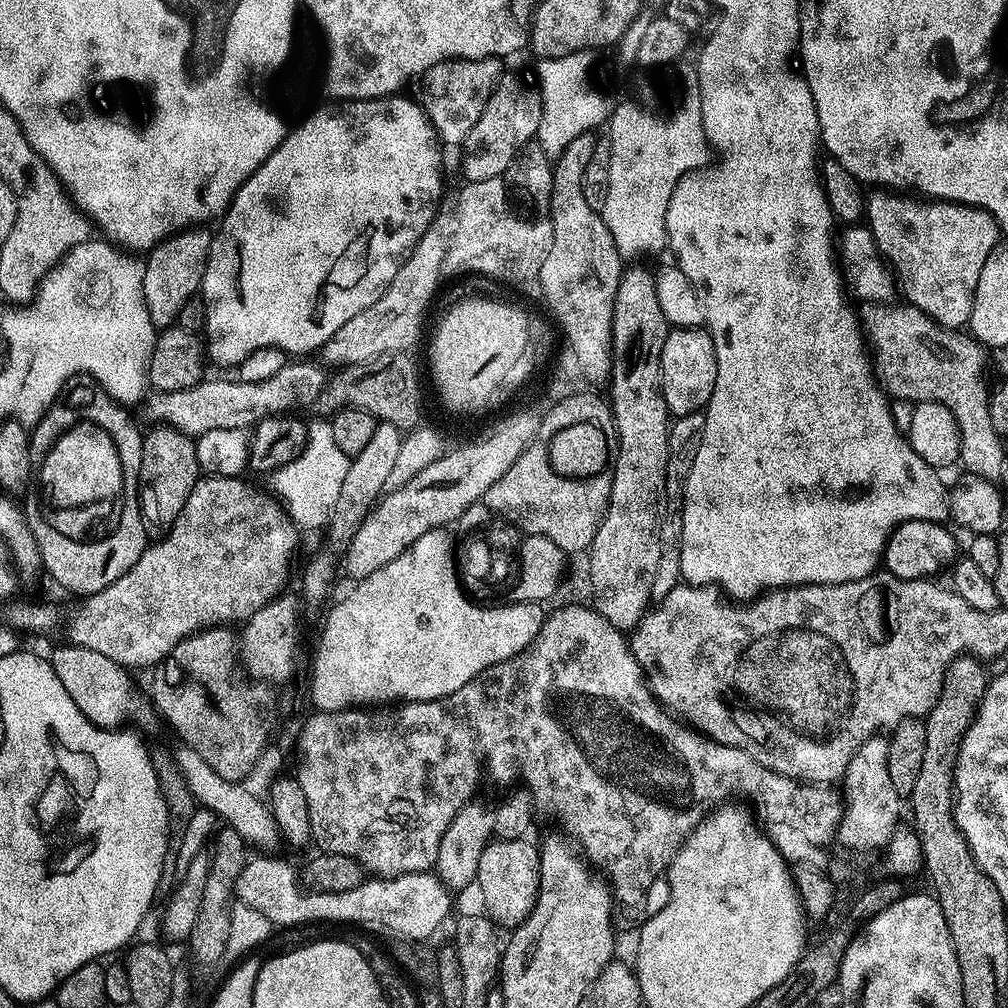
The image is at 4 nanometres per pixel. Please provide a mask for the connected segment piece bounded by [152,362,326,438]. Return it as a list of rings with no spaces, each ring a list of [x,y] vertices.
[[[288,362],[284,368],[274,374],[272,378],[266,378],[257,384],[242,381],[239,378],[233,380],[211,380],[205,378],[190,390],[174,390],[153,395],[152,412],[157,416],[157,421],[172,425],[179,432],[184,432],[193,438],[206,434],[206,430],[230,430],[231,428],[251,429],[260,420],[267,416],[278,416],[291,413],[292,408],[304,408],[315,405],[321,391],[326,385],[326,375],[316,364],[294,364]]]

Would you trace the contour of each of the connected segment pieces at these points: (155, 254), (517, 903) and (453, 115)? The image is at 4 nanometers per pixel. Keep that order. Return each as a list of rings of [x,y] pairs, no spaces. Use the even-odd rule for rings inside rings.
[[[204,226],[182,228],[160,241],[147,253],[142,290],[146,298],[146,310],[150,310],[152,325],[158,330],[173,327],[178,318],[178,310],[182,310],[182,306],[186,306],[186,302],[199,293],[213,237],[213,233],[206,229]]]
[[[493,838],[489,840],[488,845],[482,850],[482,858],[478,858],[478,870],[476,871],[476,878],[474,881],[475,887],[480,887],[480,892],[484,895],[484,908],[488,919],[493,920],[497,926],[504,930],[511,930],[519,926],[532,913],[532,907],[536,901],[536,895],[540,889],[540,850],[535,843],[531,844],[531,839],[525,838],[522,840],[502,840]]]
[[[494,56],[485,60],[447,60],[438,62],[438,66],[430,66],[430,70],[424,72],[419,81],[418,104],[445,145],[463,145],[470,130],[474,130],[474,122],[482,118],[482,110],[486,110],[486,102],[502,75],[500,64],[501,61]]]

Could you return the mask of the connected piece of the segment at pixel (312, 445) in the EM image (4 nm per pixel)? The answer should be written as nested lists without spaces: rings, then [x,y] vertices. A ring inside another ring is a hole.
[[[324,418],[315,419],[307,421],[308,433],[304,448],[294,459],[286,462],[286,466],[277,468],[270,476],[279,503],[288,519],[300,530],[323,529],[327,525],[332,517],[334,502],[338,502],[338,494],[342,491],[342,482],[346,479],[350,459],[346,454],[342,454],[342,449],[334,443],[334,430],[331,423]]]

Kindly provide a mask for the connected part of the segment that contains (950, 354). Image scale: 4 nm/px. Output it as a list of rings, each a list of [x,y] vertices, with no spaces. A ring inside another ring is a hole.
[[[907,302],[861,303],[859,307],[858,323],[866,337],[867,347],[870,349],[870,363],[874,369],[877,384],[892,400],[908,400],[914,405],[936,402],[946,406],[946,409],[953,414],[960,431],[959,463],[964,464],[963,471],[973,476],[985,476],[987,480],[995,481],[996,476],[1000,476],[1004,472],[1005,441],[1000,433],[994,430],[988,410],[990,392],[980,381],[984,376],[985,349],[977,344],[971,335],[960,330],[941,328],[933,323],[925,312]]]

